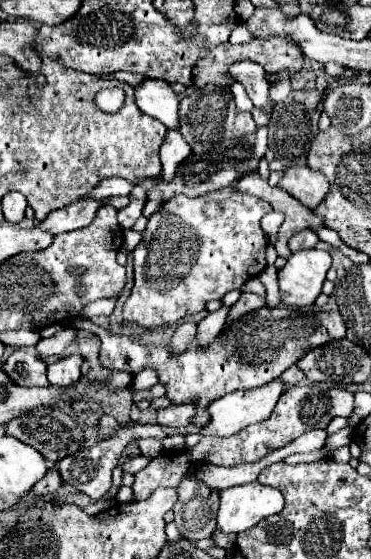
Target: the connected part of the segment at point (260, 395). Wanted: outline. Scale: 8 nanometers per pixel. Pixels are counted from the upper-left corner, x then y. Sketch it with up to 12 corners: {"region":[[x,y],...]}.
{"region":[[285,384],[237,390],[209,408],[201,434],[231,436],[271,416]]}

